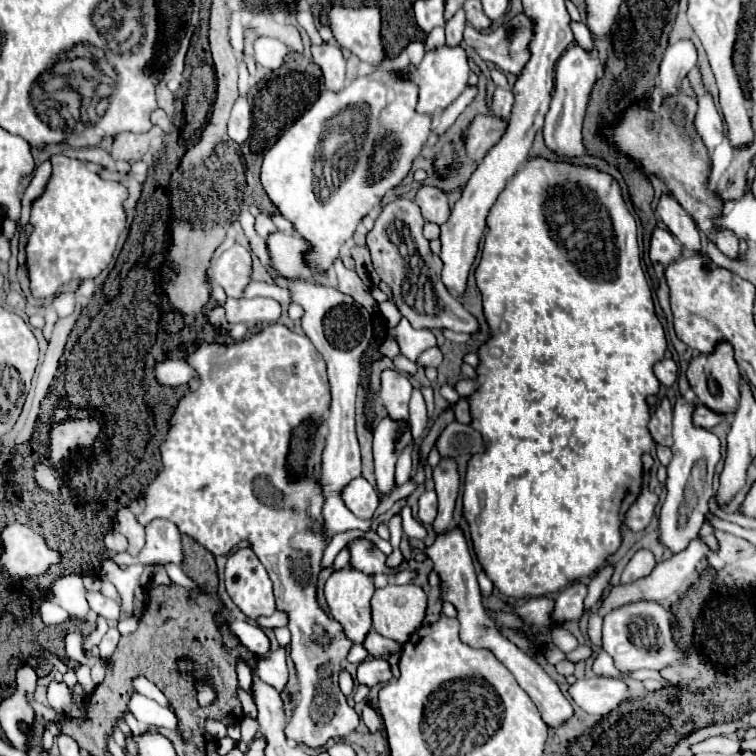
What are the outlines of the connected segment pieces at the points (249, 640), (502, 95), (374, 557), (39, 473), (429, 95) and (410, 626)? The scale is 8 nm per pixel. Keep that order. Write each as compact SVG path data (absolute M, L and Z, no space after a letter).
M231 621L231 631L235 631L235 635L239 637L239 641L241 641L249 651L253 651L255 655L263 657L265 653L269 653L271 641L269 641L269 637L263 633L261 627L249 625L249 623L245 623L245 621Z
M497 87L495 93L493 93L493 113L495 113L495 117L507 119L507 115L511 113L511 103L513 103L511 89Z
M361 539L361 541L353 541L351 543L351 565L355 569L361 569L369 575L375 575L375 573L383 573L387 571L389 575L393 571L389 571L385 567L385 555L375 547L371 549L369 547L369 541L367 539Z
M45 459L37 461L37 465L33 469L33 475L35 475L35 481L41 489L45 489L47 493L53 493L53 495L61 495L61 483L55 477L55 473L49 469Z
M443 45L437 51L427 51L421 65L417 67L415 73L415 83L419 85L419 103L417 103L417 113L433 117L439 109L449 107L467 87L467 77L469 77L469 61L463 51L463 47L447 47Z
M389 583L377 589L371 599L373 629L383 637L405 643L421 627L425 609L427 597L421 587Z

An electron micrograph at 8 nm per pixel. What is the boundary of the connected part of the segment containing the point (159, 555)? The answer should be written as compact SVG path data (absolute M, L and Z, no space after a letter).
M153 519L147 527L147 543L143 551L137 555L137 563L149 565L149 563L177 563L181 565L183 561L183 551L181 551L181 533L177 531L175 523L167 519Z

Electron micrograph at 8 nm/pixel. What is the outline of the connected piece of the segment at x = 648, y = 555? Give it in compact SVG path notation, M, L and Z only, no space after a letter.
M639 549L631 561L627 563L627 567L623 569L623 575L621 575L621 581L623 583L629 583L629 581L635 581L643 575L649 575L651 569L655 567L655 557L649 549Z

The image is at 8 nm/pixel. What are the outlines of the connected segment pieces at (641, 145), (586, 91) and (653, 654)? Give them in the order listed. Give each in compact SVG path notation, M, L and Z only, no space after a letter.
M675 95L675 99L665 99L663 105L657 109L635 105L627 115L623 115L623 123L613 129L605 129L605 135L609 139L615 139L615 145L625 153L631 155L647 175L655 173L661 177L669 191L675 195L675 199L681 203L681 207L695 219L699 229L717 245L719 251L723 251L729 259L741 257L741 239L727 227L719 227L717 219L723 215L723 201L715 189L709 187L709 175L711 175L711 159L707 153L707 147L703 145L697 129L695 129L695 113L697 113L697 101L695 97Z
M579 43L571 45L559 59L557 69L555 69L555 93L551 99L549 113L545 115L545 125L543 125L543 137L549 149L557 151L559 155L569 155L569 157L579 157L585 147L583 147L583 119L585 119L585 109L587 101L591 95L591 87L601 75L601 59L597 47L591 51L583 49Z
M639 601L611 611L603 619L603 649L613 657L621 671L635 669L661 669L671 663L679 663L685 655L677 649L671 637L671 615L659 603Z

